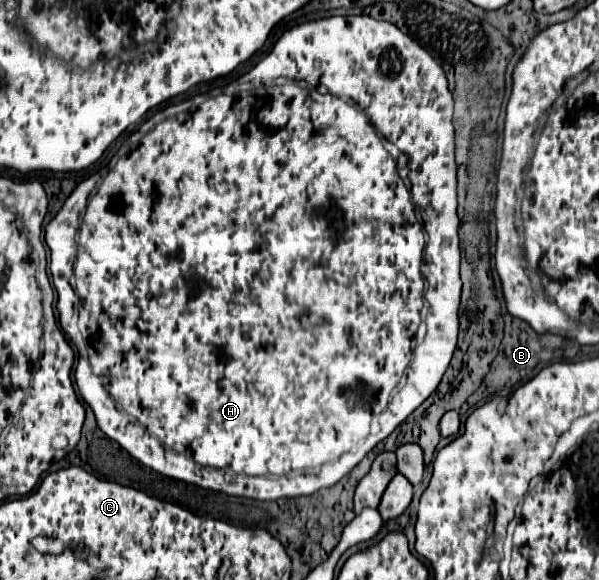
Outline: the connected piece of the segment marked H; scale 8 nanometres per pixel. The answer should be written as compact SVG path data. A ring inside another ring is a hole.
M331 16L289 28L277 40L273 50L251 72L247 72L241 82L253 84L253 90L233 96L198 94L167 106L166 109L173 109L173 115L149 130L139 144L131 144L131 148L117 162L107 165L100 178L93 176L81 182L69 194L63 208L47 224L45 242L51 250L49 270L59 298L59 326L79 352L75 382L81 398L95 412L97 426L103 434L125 448L135 460L163 476L231 496L277 501L279 498L309 496L339 482L367 456L367 452L385 440L431 396L453 358L457 348L462 290L453 96L447 88L443 68L425 48L413 42L395 24L379 22L371 16ZM279 76L297 82L307 80L311 84L325 84L327 94L299 88L297 84L277 86L273 82ZM377 132L409 156L413 200L397 174L395 160L383 148ZM415 206L421 210L421 218L429 234L426 248L423 226L415 216ZM425 281L427 288L424 297L429 303L425 314L427 334L417 346L417 356L414 358Z

